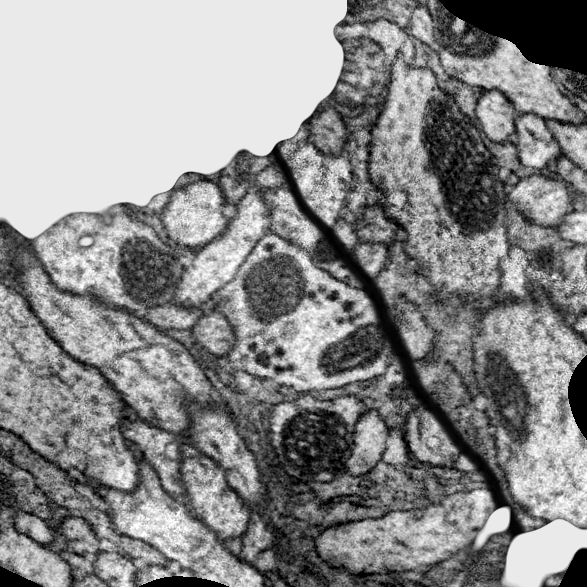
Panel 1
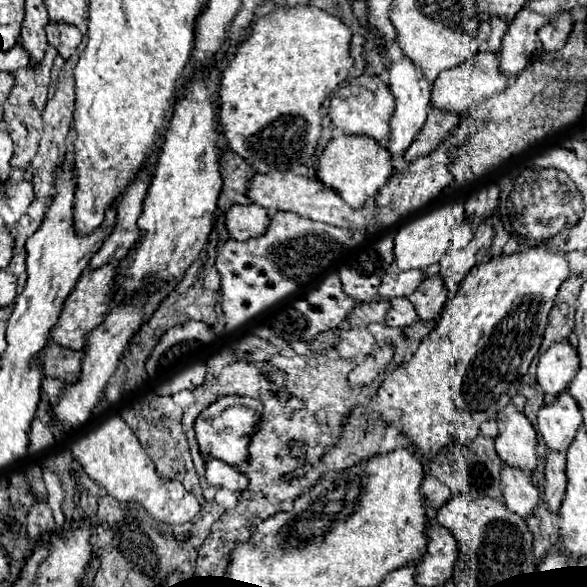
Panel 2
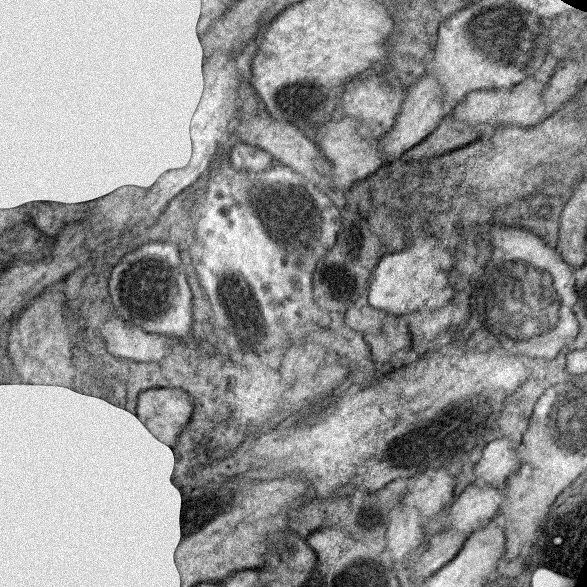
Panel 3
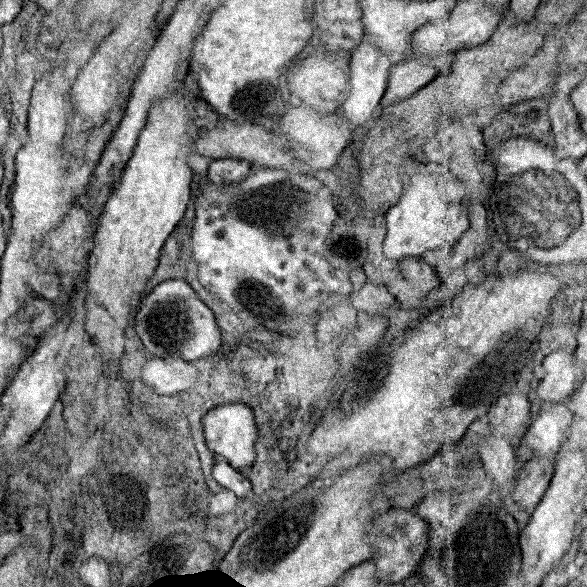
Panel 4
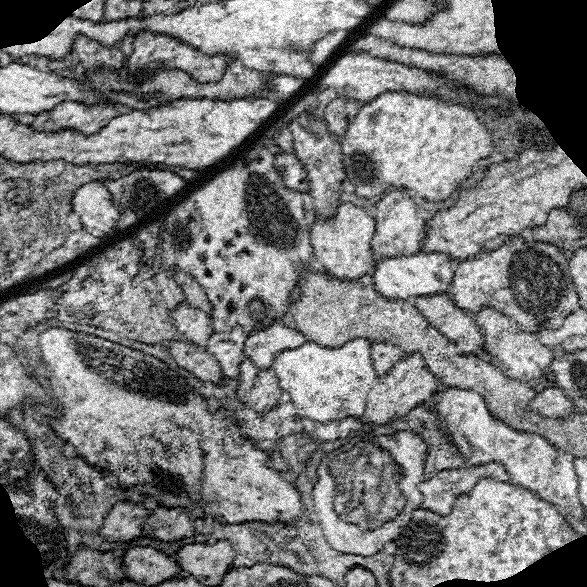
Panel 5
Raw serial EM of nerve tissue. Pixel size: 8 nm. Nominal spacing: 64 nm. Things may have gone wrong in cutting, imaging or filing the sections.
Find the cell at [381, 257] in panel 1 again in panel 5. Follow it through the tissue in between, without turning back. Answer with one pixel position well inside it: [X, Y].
[226, 348]

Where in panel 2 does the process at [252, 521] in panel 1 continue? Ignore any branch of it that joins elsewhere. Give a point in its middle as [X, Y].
[58, 361]

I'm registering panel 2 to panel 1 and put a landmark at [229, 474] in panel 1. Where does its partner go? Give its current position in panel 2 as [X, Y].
[123, 310]

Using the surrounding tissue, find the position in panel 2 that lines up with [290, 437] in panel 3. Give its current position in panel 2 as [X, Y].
[377, 413]

